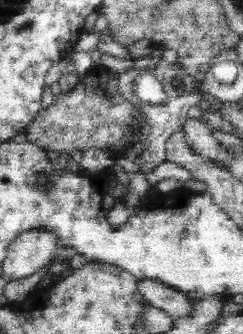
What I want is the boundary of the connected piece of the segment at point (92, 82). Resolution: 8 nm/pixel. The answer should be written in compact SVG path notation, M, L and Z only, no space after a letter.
M93 66L90 72L79 79L74 88L65 95L61 93L54 98L54 102L40 112L30 121L24 134L27 140L48 150L55 158L65 161L76 151L83 152L89 147L122 148L124 130L132 122L134 105L119 92L119 74L111 72L105 66Z

